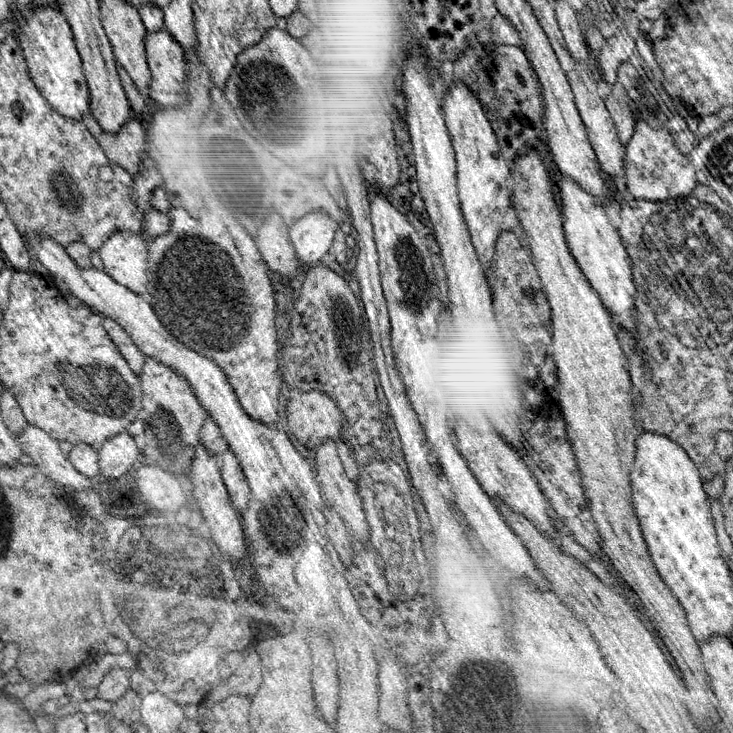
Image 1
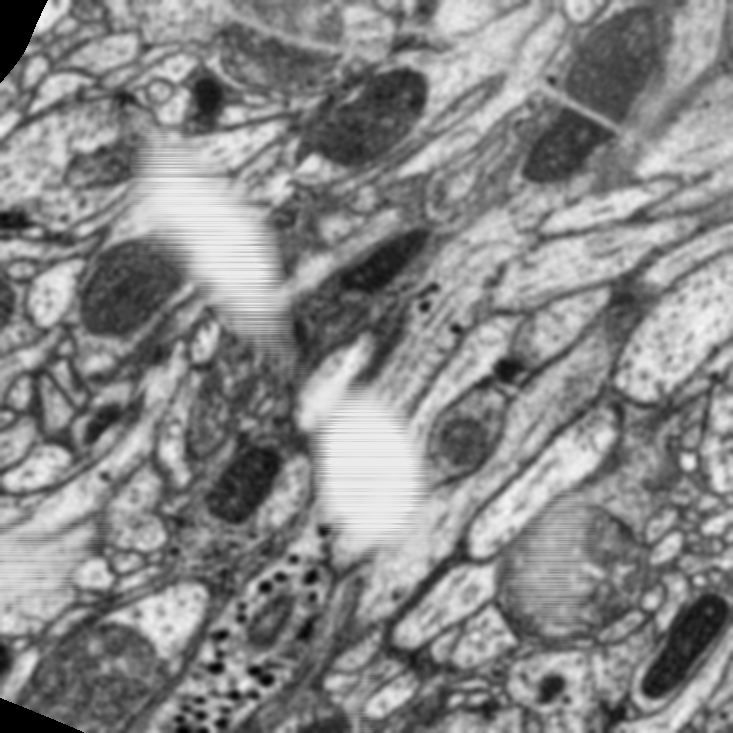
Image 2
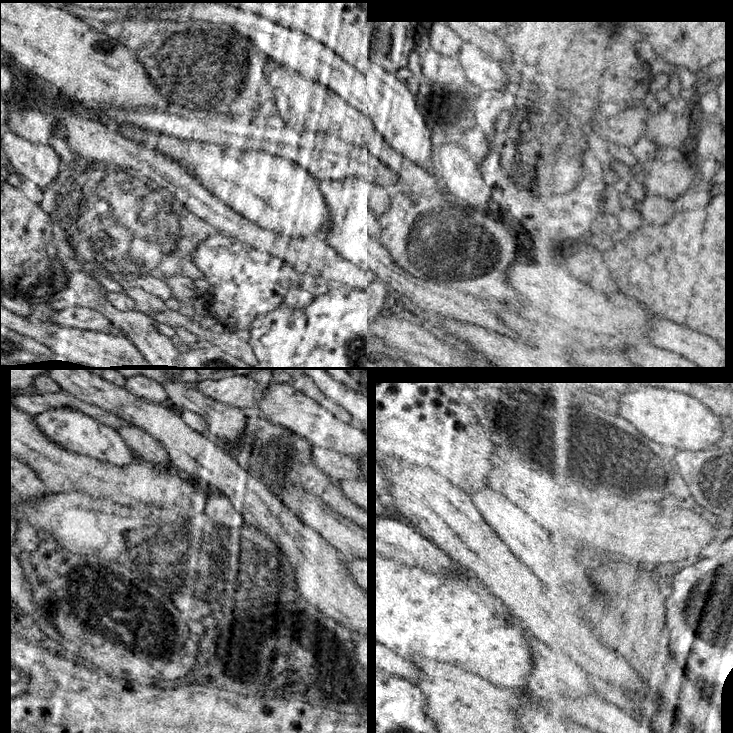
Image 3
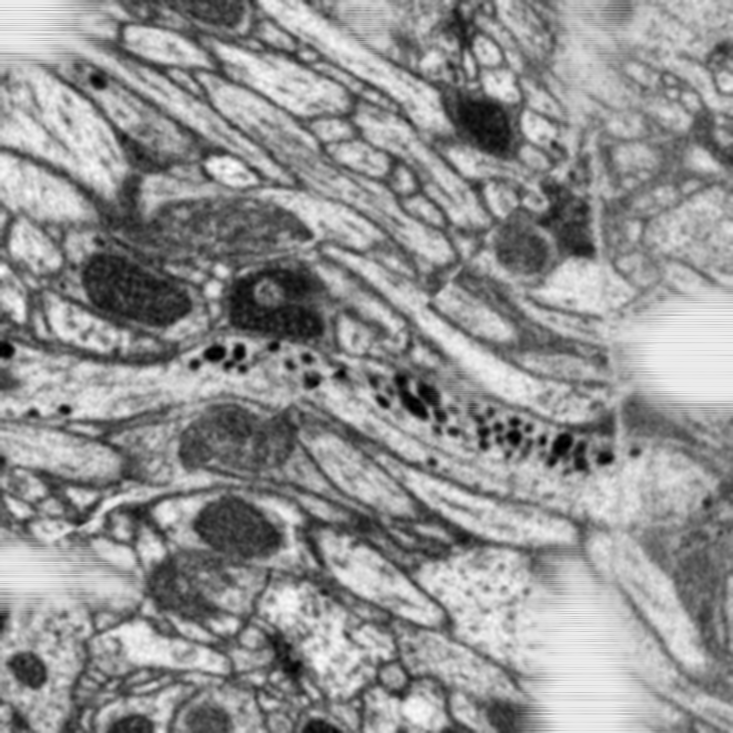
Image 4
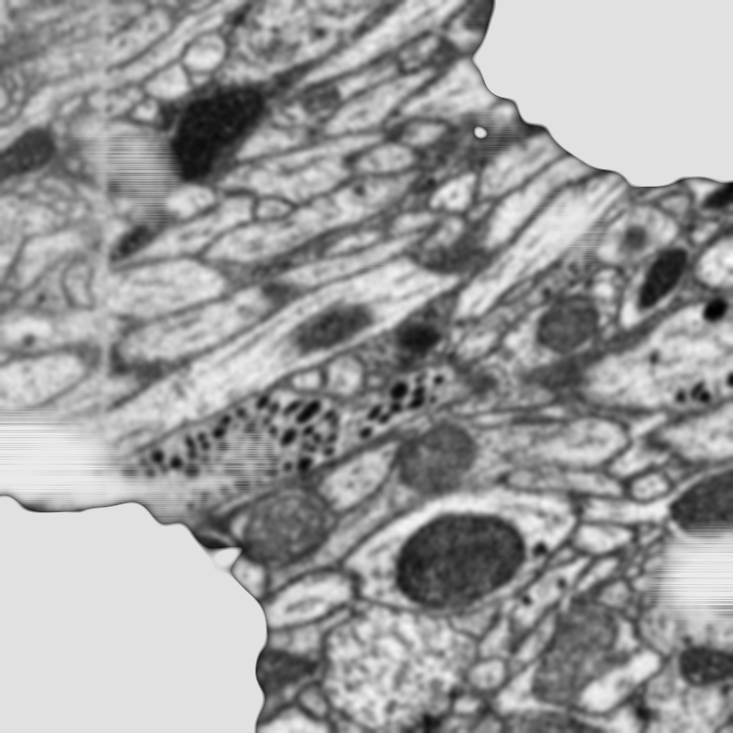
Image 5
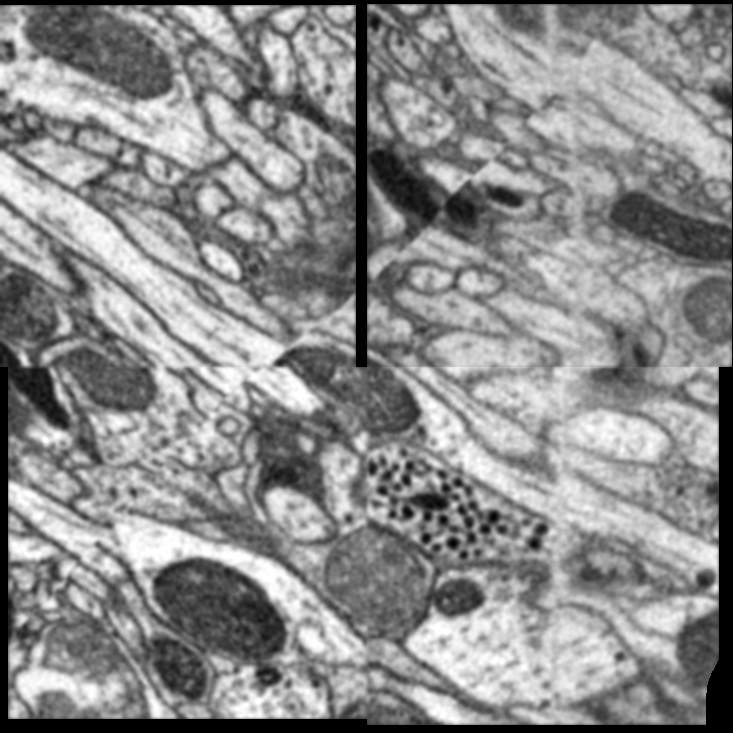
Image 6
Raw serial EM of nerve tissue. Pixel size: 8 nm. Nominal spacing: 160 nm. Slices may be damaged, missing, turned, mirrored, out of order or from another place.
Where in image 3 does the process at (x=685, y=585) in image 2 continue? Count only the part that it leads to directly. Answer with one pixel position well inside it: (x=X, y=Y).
(x=85, y=319)

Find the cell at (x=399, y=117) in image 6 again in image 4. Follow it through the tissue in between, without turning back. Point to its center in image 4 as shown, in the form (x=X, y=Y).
(x=486, y=53)

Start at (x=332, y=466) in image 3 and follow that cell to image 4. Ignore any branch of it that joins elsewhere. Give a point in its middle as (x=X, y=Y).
(x=328, y=131)

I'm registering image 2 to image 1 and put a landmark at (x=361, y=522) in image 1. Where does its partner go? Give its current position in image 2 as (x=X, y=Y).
(x=438, y=156)

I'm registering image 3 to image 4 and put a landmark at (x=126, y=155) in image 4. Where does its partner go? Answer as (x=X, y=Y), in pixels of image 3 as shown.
(x=139, y=491)

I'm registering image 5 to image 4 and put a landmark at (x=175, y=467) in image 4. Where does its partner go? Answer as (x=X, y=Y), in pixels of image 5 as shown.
(x=488, y=464)

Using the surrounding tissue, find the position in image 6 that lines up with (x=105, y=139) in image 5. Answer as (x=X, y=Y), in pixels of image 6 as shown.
(x=574, y=198)

